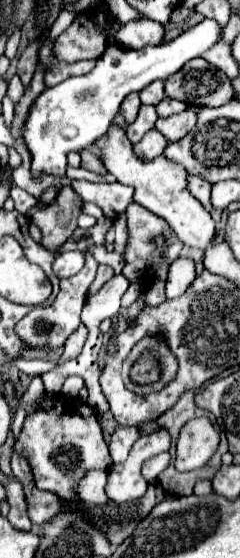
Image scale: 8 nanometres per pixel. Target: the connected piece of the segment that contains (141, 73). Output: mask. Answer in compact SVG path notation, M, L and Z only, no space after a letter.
M204 19L198 25L186 29L176 39L160 43L156 47L144 47L140 51L126 49L120 45L108 45L104 57L96 61L96 67L82 77L70 77L54 87L42 91L42 95L30 107L26 119L24 141L32 153L32 171L50 173L54 177L64 177L66 171L66 153L80 151L90 147L100 139L114 115L120 109L120 103L130 91L142 91L156 79L168 79L178 73L184 63L206 53L222 37L222 25L214 19Z

